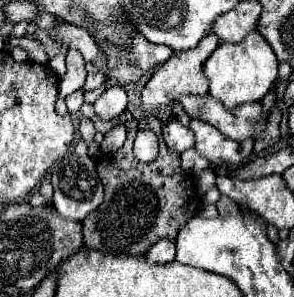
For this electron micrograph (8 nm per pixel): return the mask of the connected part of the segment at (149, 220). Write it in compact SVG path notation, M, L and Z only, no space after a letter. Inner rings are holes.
M146 117L138 121L136 129L128 131L126 143L112 155L100 155L96 159L98 175L104 185L102 205L82 221L84 247L98 249L102 253L146 255L146 251L160 239L176 239L178 231L198 215L202 199L196 191L194 179L186 177L180 167L180 153L166 147L160 133L160 119ZM150 129L160 137L160 153L152 163L140 163L132 155L132 143L138 131Z

